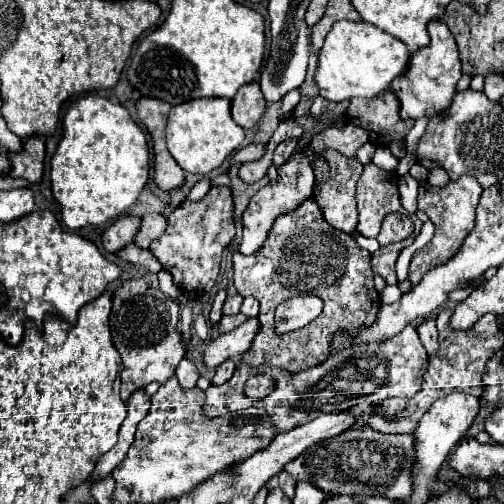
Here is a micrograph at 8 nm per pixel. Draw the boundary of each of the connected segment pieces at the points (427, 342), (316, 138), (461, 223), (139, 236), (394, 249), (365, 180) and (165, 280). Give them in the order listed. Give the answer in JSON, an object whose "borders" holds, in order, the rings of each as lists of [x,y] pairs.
{"borders":[[[[428,317],[424,323],[420,323],[416,327],[418,335],[420,335],[420,341],[422,345],[426,347],[428,355],[434,355],[436,353],[436,347],[438,347],[438,331],[436,331],[436,323],[432,317]]],[[[346,123],[342,129],[326,127],[310,137],[310,145],[314,151],[322,153],[324,149],[336,149],[348,157],[354,157],[356,149],[360,149],[366,141],[368,141],[368,131],[364,131],[354,123]]],[[[460,175],[460,179],[448,181],[448,185],[444,185],[444,187],[432,187],[430,183],[420,181],[418,209],[424,211],[430,217],[430,221],[434,223],[434,237],[426,247],[416,251],[410,261],[408,279],[412,285],[418,285],[422,281],[424,273],[428,273],[430,269],[434,269],[438,265],[444,265],[450,257],[454,257],[458,253],[466,235],[472,231],[472,227],[476,223],[476,205],[478,205],[480,193],[482,193],[482,187],[472,175]]],[[[142,215],[142,225],[134,237],[140,249],[148,249],[148,243],[158,239],[166,231],[166,217],[162,215]]],[[[410,235],[408,239],[404,241],[398,241],[398,243],[390,243],[386,247],[380,247],[374,255],[372,255],[372,271],[382,275],[386,279],[386,283],[396,283],[396,271],[394,271],[394,263],[400,255],[400,251],[404,247],[408,247],[410,243],[413,243],[414,237]]],[[[374,163],[364,165],[358,179],[358,227],[356,231],[364,237],[376,237],[380,231],[382,217],[390,213],[406,213],[400,207],[400,195],[396,195],[396,173],[382,171]]],[[[162,269],[162,271],[158,273],[158,281],[160,281],[160,289],[162,289],[162,293],[164,293],[164,295],[172,297],[172,301],[182,299],[182,291],[174,285],[172,275],[168,275],[168,271],[166,271],[166,269]]]]}

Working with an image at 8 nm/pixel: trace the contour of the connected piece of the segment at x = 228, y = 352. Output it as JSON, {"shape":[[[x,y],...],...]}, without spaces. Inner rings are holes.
{"shape":[[[248,319],[244,325],[236,327],[234,331],[222,333],[214,341],[210,341],[204,351],[206,369],[216,369],[222,361],[226,361],[234,355],[246,353],[258,331],[258,325],[260,325],[258,319]]]}

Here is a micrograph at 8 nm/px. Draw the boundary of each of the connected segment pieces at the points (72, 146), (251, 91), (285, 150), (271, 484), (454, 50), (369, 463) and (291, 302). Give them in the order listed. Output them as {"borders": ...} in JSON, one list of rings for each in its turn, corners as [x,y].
{"borders":[[[[82,95],[72,101],[62,117],[62,139],[50,159],[50,183],[52,195],[60,203],[62,221],[70,229],[80,229],[88,225],[106,227],[114,217],[128,211],[136,203],[140,191],[148,181],[150,161],[144,131],[132,121],[130,113],[122,105],[114,105],[100,95]]],[[[258,81],[240,87],[230,101],[230,109],[232,109],[232,119],[242,129],[252,129],[266,111],[266,103],[264,97],[260,95]]],[[[296,138],[287,139],[276,147],[273,155],[273,163],[277,169],[283,165],[293,154],[292,152],[295,151],[297,142],[298,140]]],[[[280,471],[278,475],[274,475],[270,481],[268,481],[268,485],[266,485],[268,489],[282,489],[284,493],[286,493],[286,497],[288,499],[292,499],[294,497],[294,487],[296,487],[296,481],[286,473],[286,471]]],[[[430,21],[428,23],[430,33],[430,45],[422,47],[420,51],[414,51],[408,61],[408,67],[404,75],[396,77],[392,81],[392,91],[396,93],[400,101],[400,119],[416,119],[416,117],[430,117],[434,113],[440,113],[448,107],[452,101],[452,95],[456,93],[456,83],[462,77],[460,71],[460,57],[458,47],[454,41],[454,35],[442,21]]],[[[354,427],[344,431],[344,435],[336,435],[308,447],[284,469],[296,481],[310,481],[322,491],[406,501],[412,495],[414,463],[416,447],[412,435],[384,435],[378,431],[370,431],[370,427]]],[[[316,295],[292,297],[282,301],[274,313],[276,335],[298,331],[322,313],[322,299]]]]}

